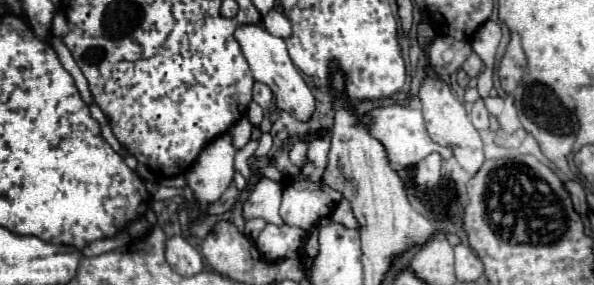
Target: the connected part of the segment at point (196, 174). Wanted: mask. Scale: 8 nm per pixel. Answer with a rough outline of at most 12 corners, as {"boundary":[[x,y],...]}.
{"boundary":[[228,133],[210,141],[186,173],[200,205],[216,203],[234,177]]}

